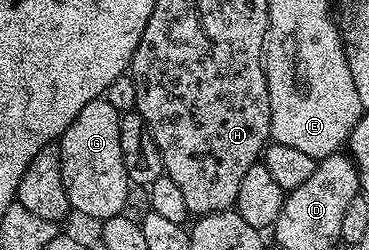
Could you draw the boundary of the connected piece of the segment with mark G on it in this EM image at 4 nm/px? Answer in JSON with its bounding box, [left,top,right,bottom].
[59,97,131,223]

